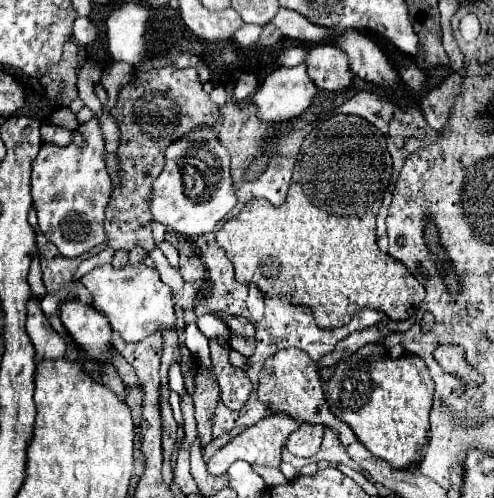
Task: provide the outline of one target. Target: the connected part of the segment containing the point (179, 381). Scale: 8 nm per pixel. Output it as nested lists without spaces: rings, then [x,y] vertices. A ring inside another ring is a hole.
[[[174,364],[168,372],[168,378],[170,378],[170,388],[178,394],[178,396],[184,396],[186,394],[186,386],[184,386],[184,378],[180,374],[180,366]]]

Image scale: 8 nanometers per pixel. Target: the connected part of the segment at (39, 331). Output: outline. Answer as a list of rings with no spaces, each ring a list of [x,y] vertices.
[[[34,298],[28,302],[26,332],[30,336],[34,350],[36,350],[36,356],[34,356],[36,362],[60,360],[62,356],[66,356],[68,342],[52,330],[48,318],[44,316],[44,312],[40,310],[40,304]]]

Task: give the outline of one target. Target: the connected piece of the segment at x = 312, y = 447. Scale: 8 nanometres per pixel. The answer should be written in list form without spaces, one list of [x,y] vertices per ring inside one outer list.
[[[302,422],[300,430],[292,432],[292,436],[288,438],[286,448],[294,456],[310,458],[310,456],[314,456],[320,450],[322,434],[324,434],[324,428],[316,428],[314,424],[304,424]]]

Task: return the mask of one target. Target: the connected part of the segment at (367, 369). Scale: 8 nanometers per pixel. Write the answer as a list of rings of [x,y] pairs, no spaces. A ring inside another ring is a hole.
[[[366,344],[356,354],[336,364],[336,372],[326,382],[324,394],[332,414],[354,430],[372,456],[386,460],[398,470],[424,460],[434,382],[420,356],[406,354],[392,360],[380,346]]]

